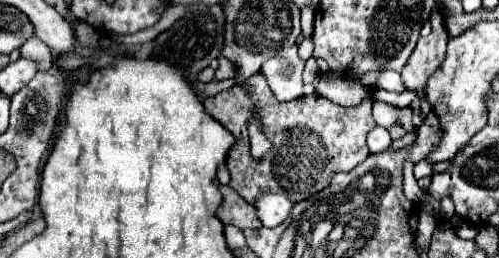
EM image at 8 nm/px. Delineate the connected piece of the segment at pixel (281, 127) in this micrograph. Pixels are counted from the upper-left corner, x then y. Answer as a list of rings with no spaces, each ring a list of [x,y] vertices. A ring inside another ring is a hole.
[[[255,74],[254,78],[250,78],[250,82],[246,82],[246,86],[232,86],[230,90],[224,90],[216,96],[204,98],[204,106],[210,112],[210,116],[214,116],[236,138],[236,144],[228,152],[226,166],[232,176],[230,186],[248,202],[252,202],[256,196],[266,194],[266,192],[286,194],[292,202],[302,202],[302,200],[318,194],[320,190],[324,190],[330,184],[334,174],[350,172],[358,164],[362,164],[366,160],[366,156],[370,156],[370,150],[366,146],[366,134],[376,126],[376,122],[372,118],[372,102],[370,100],[364,100],[360,106],[354,106],[354,108],[338,106],[318,94],[302,96],[302,98],[290,100],[290,102],[278,102],[272,96],[272,90],[268,88],[264,75]],[[252,112],[258,112],[262,116],[262,120],[266,124],[266,134],[272,140],[272,150],[270,150],[270,154],[266,154],[266,158],[262,162],[258,162],[250,156],[248,118]]]

